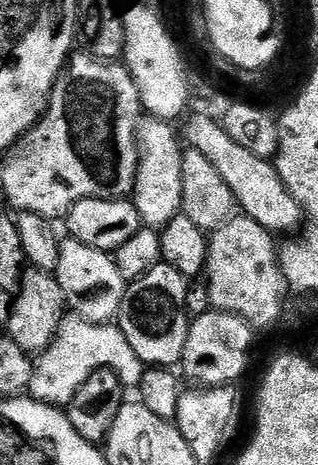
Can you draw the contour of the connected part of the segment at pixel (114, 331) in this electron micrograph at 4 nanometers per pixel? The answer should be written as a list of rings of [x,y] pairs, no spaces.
[[[74,314],[64,315],[55,340],[34,361],[30,395],[45,404],[70,405],[81,386],[102,368],[116,372],[122,384],[131,390],[138,389],[145,371],[141,358],[137,358],[133,346],[129,346],[125,334],[114,323],[94,324]]]

